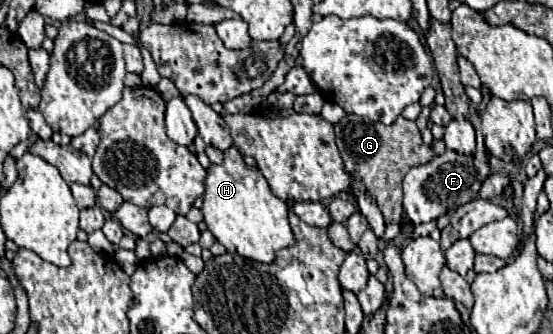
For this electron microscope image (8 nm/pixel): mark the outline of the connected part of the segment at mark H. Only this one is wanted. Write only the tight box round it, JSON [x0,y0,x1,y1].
[202,147,294,263]

